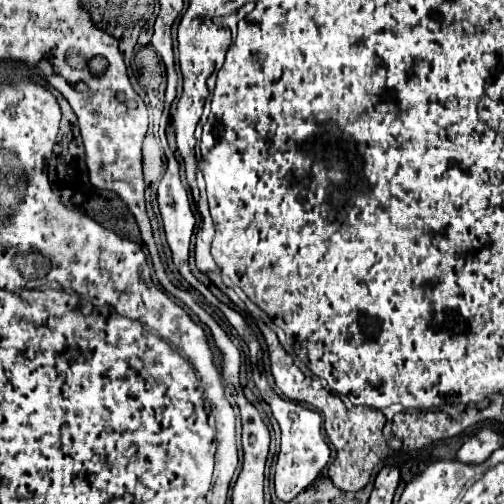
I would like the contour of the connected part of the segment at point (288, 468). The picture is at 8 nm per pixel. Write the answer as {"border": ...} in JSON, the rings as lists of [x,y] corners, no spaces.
{"border":[[[254,375],[254,383],[256,383],[262,399],[270,405],[272,415],[276,417],[276,421],[278,421],[278,425],[282,429],[282,445],[280,445],[280,455],[278,455],[278,461],[276,461],[274,485],[276,485],[278,499],[290,501],[302,489],[306,489],[308,485],[312,485],[314,479],[322,473],[322,469],[330,461],[330,447],[326,445],[326,441],[322,437],[322,417],[316,411],[298,405],[296,401],[280,397],[270,387],[270,383],[268,383],[266,377]]]}

